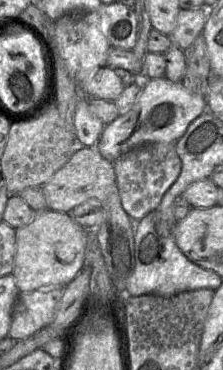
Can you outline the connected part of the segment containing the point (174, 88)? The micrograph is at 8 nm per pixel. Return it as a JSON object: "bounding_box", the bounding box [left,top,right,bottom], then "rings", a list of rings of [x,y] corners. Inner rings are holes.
{"bounding_box":[95,77,206,162],"rings":[[[165,77],[144,80],[133,108],[105,125],[95,148],[106,160],[114,162],[122,154],[144,144],[176,142],[206,108],[206,96],[189,92],[181,82],[174,83]]]}

